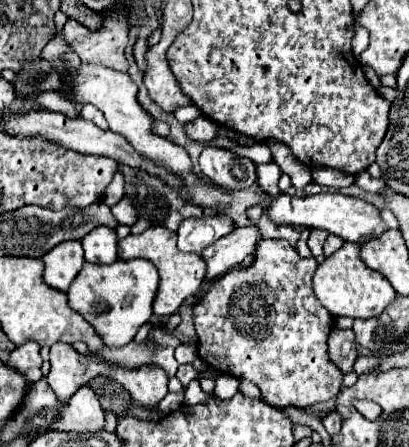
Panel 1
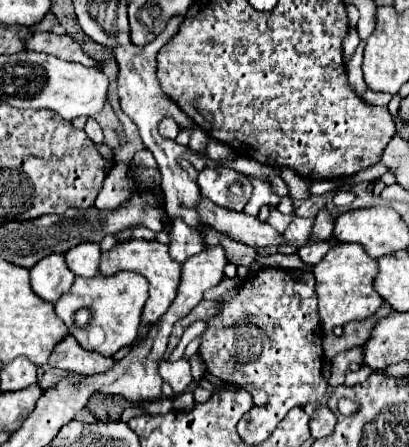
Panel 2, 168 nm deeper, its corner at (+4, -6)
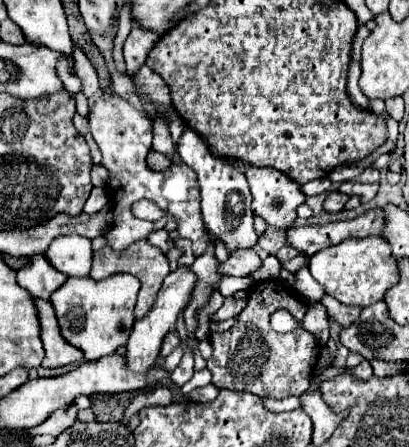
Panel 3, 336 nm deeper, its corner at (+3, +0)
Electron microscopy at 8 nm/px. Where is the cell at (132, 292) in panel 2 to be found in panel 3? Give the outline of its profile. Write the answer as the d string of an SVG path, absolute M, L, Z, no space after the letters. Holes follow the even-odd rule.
M117 273L103 281L93 281L89 277L71 277L65 281L65 285L61 285L61 289L57 289L57 293L53 293L49 301L55 307L63 339L83 351L87 361L97 361L127 345L135 323L133 307L137 301L137 291L139 281L129 273Z

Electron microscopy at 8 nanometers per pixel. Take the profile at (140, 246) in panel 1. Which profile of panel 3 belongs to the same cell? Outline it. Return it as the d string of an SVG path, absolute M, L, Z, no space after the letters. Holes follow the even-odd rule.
M137 241L135 245L131 245L125 251L113 251L113 249L109 249L105 245L103 249L93 253L93 267L89 271L89 277L97 281L97 279L105 279L105 277L115 275L115 273L131 273L141 281L139 301L137 301L137 307L135 307L135 319L141 319L151 309L151 305L153 305L155 297L157 297L157 291L161 287L161 281L169 273L169 263L167 263L167 257L157 247L149 245L147 241Z

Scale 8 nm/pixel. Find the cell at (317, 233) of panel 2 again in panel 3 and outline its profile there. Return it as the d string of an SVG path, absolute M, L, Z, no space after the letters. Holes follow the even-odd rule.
M331 191L331 193L327 195L327 201L325 201L323 209L325 209L327 213L337 213L337 211L343 209L343 205L345 205L347 201L349 201L349 195L343 195L343 193L339 193L339 191Z

